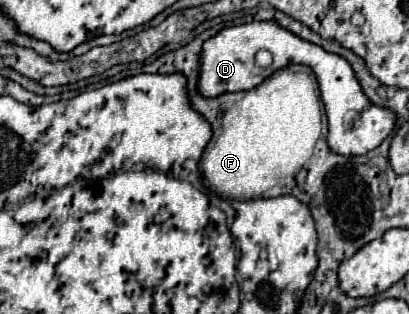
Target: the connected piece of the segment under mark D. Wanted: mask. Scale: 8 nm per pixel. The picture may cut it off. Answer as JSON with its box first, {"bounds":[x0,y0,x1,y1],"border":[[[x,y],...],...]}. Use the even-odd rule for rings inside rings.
{"bounds":[197,22,393,156],"border":[[[249,22],[239,24],[231,28],[223,28],[213,38],[205,40],[201,52],[199,52],[199,80],[197,90],[205,98],[215,98],[225,92],[239,92],[249,90],[261,84],[267,76],[271,76],[275,70],[285,68],[287,64],[305,64],[309,66],[319,82],[321,88],[321,100],[325,104],[327,120],[329,120],[329,134],[327,144],[333,152],[343,156],[359,156],[367,154],[369,150],[377,148],[385,136],[393,130],[393,112],[387,108],[379,108],[371,104],[371,100],[363,94],[351,64],[337,56],[325,52],[321,46],[315,46],[311,42],[305,42],[291,34],[289,30],[281,28],[277,22]],[[259,50],[269,50],[273,54],[273,64],[267,68],[259,68],[255,64],[255,54]]]}

